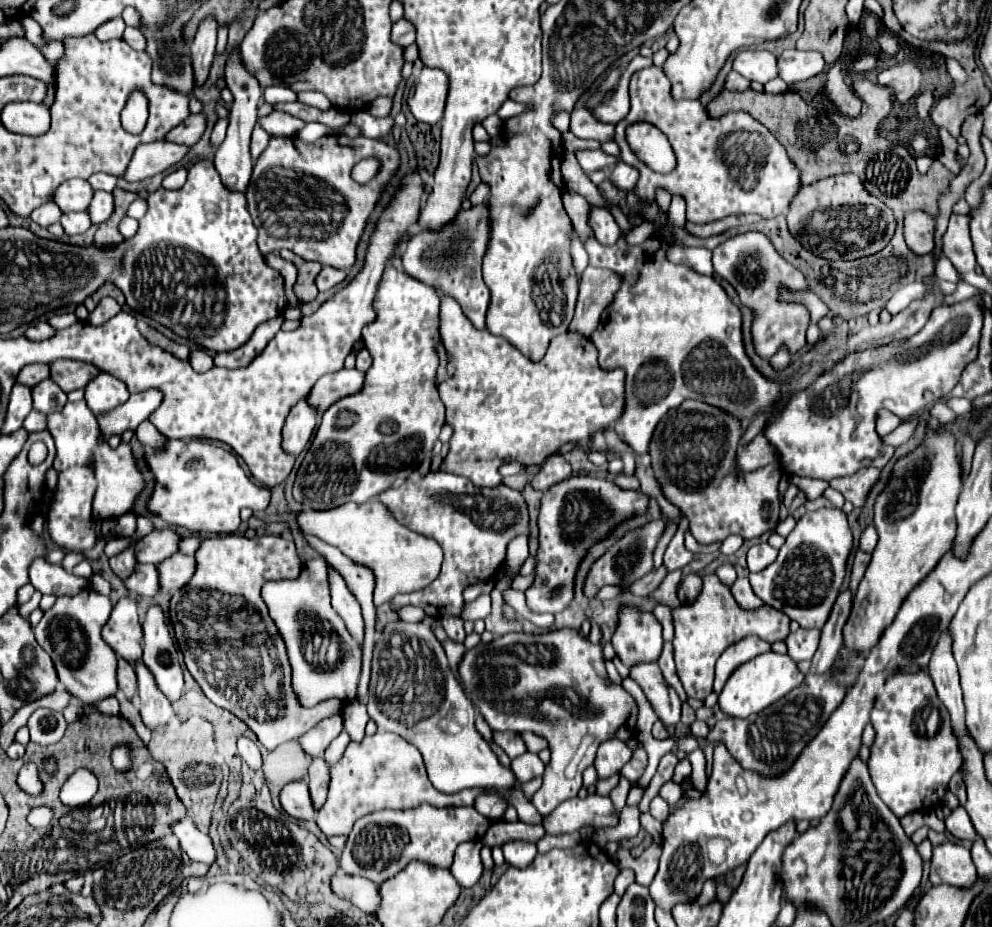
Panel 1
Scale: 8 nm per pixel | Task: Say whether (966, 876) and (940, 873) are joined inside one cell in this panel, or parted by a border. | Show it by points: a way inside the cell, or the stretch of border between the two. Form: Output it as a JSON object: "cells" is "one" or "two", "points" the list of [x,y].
{"cells":"one","points":[[949,877]]}

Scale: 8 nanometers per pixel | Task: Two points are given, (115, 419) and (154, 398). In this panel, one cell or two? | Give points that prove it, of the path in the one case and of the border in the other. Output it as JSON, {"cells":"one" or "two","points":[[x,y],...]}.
{"cells":"one","points":[[131,409]]}

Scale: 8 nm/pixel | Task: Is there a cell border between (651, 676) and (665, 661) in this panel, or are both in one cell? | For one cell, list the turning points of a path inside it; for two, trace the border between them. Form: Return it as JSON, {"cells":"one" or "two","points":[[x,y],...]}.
{"cells":"two","points":[[657,662],[665,681],[672,687],[672,690],[676,691],[682,702]]}

